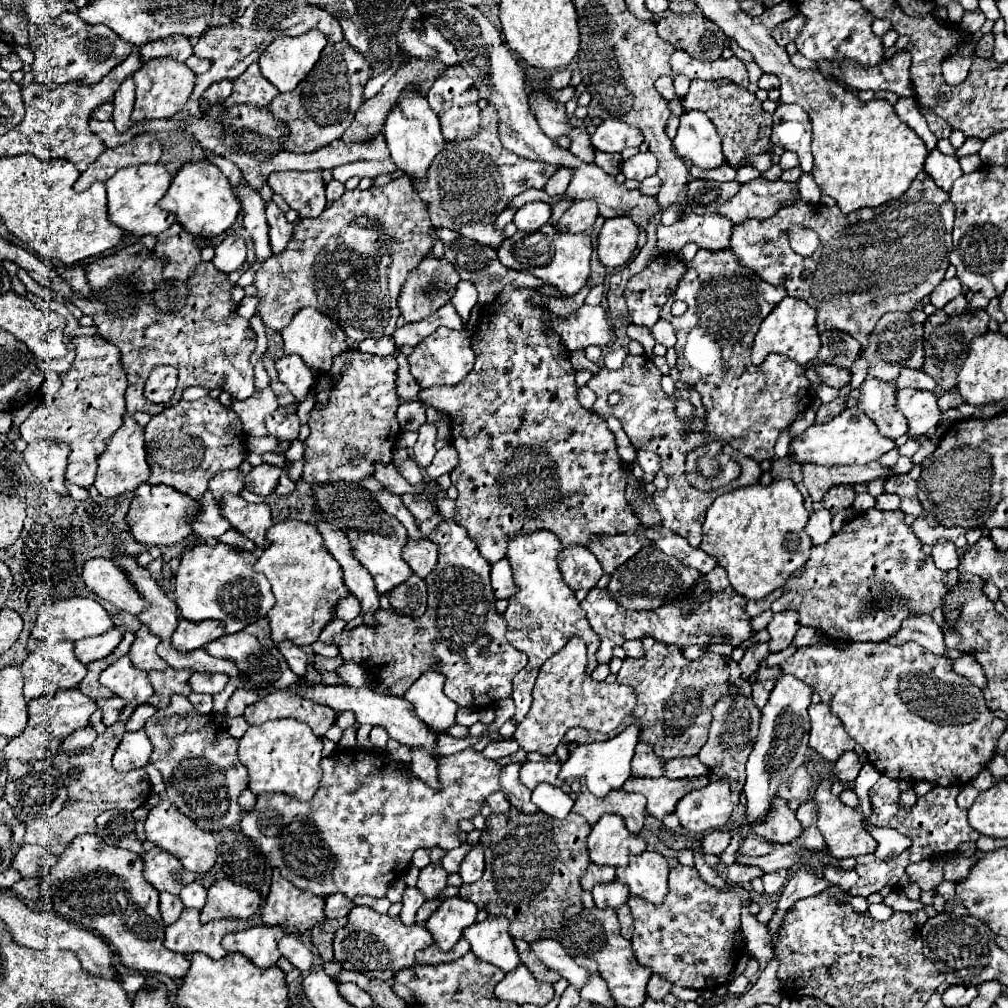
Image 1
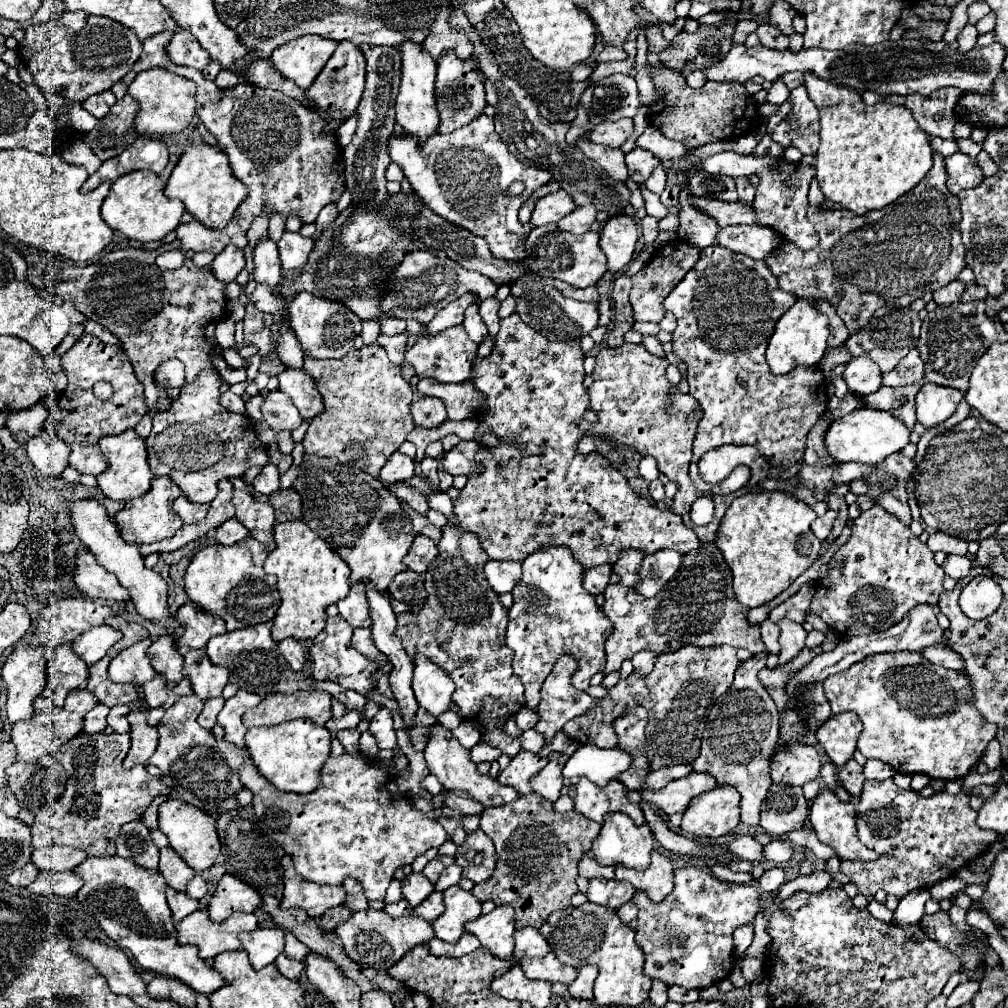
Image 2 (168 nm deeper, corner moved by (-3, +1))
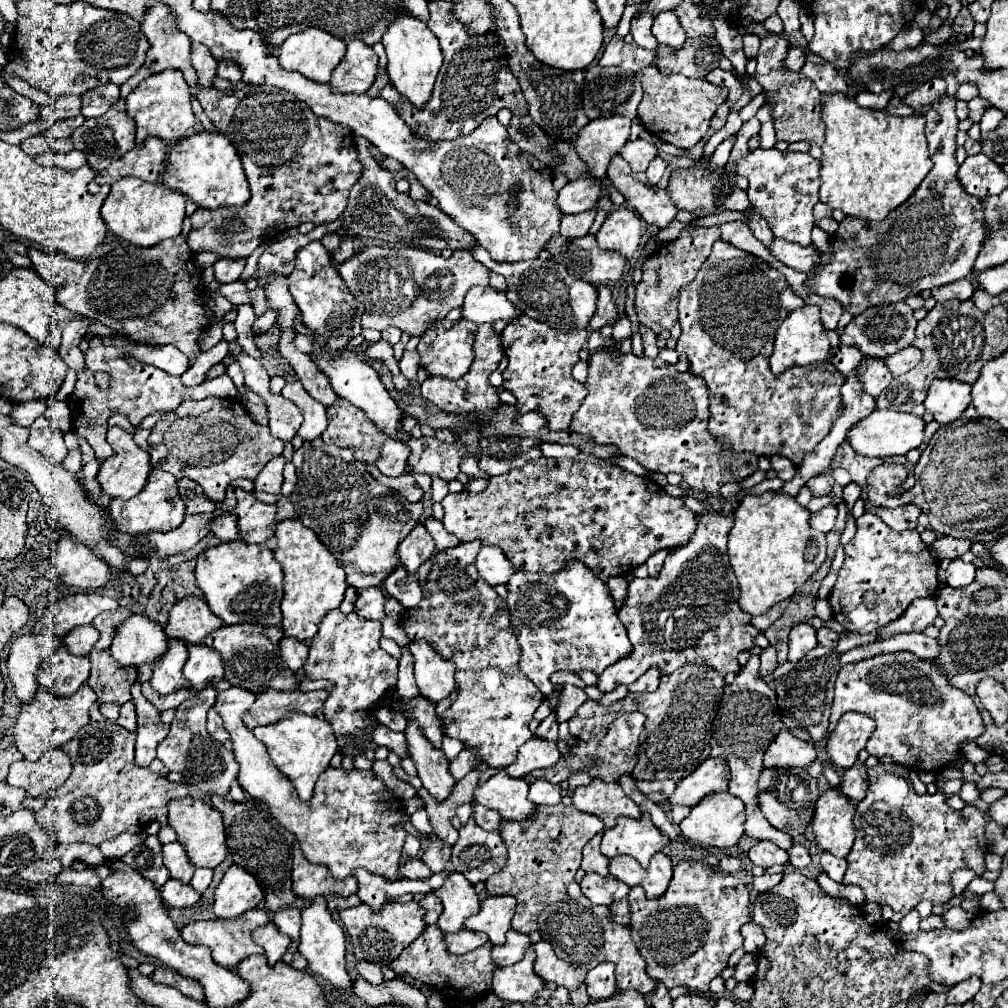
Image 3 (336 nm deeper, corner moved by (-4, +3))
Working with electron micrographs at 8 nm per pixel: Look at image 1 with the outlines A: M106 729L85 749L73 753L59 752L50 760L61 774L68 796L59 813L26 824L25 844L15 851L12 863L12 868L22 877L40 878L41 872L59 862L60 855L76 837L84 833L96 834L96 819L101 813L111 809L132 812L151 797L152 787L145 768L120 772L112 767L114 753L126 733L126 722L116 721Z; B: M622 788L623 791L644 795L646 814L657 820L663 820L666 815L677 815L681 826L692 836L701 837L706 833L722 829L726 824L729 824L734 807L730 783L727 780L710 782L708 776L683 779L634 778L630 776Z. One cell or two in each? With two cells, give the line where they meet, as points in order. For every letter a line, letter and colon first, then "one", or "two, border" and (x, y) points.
A: two, border (25, 844), (40, 844), (59, 856)
B: two, border (710, 782), (698, 789), (687, 792), (676, 803), (674, 813)

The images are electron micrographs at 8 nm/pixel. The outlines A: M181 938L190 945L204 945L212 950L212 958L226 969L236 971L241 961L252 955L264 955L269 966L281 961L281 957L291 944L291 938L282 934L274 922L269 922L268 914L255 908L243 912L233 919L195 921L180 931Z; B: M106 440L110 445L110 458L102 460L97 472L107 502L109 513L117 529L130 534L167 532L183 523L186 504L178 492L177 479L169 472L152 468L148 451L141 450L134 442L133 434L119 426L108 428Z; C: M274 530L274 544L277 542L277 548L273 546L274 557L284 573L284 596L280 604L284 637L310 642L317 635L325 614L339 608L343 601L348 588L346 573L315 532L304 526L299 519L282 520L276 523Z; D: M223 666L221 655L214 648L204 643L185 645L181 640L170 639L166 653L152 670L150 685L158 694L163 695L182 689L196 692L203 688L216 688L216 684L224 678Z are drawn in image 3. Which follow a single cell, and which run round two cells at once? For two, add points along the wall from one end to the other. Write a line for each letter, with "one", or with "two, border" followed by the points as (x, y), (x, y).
A: two, border (268, 922), (257, 927), (251, 933), (252, 939), (263, 949), (264, 954)
B: two, border (152, 468), (147, 474), (144, 486), (134, 496), (129, 499), (109, 499)
C: one
D: two, border (186, 645), (187, 656), (181, 671), (194, 690)

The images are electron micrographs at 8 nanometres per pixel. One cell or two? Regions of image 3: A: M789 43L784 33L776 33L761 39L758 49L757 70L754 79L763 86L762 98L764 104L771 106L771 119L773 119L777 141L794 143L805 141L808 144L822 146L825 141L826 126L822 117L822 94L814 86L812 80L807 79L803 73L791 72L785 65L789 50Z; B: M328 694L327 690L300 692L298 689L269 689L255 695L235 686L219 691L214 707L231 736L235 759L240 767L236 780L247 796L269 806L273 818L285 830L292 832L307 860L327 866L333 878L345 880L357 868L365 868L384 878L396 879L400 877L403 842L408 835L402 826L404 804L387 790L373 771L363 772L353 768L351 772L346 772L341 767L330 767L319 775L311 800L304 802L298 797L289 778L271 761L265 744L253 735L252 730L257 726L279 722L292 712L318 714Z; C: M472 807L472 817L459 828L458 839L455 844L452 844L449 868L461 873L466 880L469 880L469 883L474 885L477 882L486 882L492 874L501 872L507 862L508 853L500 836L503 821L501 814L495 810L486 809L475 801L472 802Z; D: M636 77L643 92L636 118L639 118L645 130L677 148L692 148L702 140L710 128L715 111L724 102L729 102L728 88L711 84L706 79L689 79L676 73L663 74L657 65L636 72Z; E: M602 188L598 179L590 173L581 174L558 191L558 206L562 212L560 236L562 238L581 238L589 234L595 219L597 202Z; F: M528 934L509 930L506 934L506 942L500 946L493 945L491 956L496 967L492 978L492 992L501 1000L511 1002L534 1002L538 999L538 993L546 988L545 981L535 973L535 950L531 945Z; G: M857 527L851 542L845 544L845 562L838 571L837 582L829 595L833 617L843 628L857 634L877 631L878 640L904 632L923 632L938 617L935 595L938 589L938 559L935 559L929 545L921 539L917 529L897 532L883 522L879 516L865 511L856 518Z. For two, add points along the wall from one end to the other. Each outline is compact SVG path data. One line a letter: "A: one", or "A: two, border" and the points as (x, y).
A: one
B: two, border (256, 695), (241, 717), (244, 724), (251, 731)
C: two, border (472, 817), (482, 829), (499, 834)
D: one
E: two, border (595, 209), (591, 208), (584, 212), (562, 215)
F: two, border (530, 944), (515, 963), (496, 967)
G: two, border (934, 596), (918, 597), (895, 620), (886, 626), (883, 625), (877, 631)

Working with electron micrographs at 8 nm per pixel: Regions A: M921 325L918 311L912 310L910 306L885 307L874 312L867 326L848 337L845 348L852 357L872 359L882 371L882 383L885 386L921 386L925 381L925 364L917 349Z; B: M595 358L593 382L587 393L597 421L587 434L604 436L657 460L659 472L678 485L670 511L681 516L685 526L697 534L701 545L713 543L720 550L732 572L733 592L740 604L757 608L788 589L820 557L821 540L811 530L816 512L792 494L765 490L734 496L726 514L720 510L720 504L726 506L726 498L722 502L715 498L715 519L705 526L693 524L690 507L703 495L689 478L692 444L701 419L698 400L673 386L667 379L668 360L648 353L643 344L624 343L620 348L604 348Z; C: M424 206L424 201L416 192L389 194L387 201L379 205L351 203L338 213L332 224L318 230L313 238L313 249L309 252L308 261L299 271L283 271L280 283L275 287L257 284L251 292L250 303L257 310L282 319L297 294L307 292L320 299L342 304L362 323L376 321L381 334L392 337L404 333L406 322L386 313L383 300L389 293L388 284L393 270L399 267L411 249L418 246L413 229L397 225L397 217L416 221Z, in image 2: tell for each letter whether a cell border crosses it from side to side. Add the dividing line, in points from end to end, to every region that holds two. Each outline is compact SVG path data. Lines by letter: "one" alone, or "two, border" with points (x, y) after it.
A: two, border (916, 349), (913, 348), (892, 369), (883, 375)
B: two, border (724, 514), (720, 519), (713, 542)
C: one

